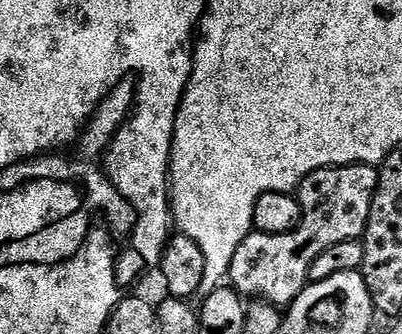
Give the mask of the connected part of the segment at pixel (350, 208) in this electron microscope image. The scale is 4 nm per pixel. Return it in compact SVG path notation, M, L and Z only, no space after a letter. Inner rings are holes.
M370 164L314 170L294 193L302 206L299 226L293 232L277 236L254 230L245 238L234 254L234 262L230 262L227 279L231 287L245 298L265 300L275 308L287 309L309 283L310 266L314 266L314 258L322 250L363 237L379 177L379 171Z

